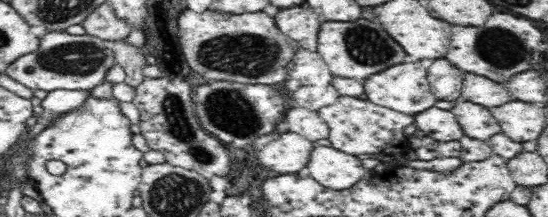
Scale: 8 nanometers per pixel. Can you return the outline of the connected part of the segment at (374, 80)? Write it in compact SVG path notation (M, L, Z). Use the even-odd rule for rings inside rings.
M420 61L391 65L388 69L382 69L366 77L362 81L362 86L364 86L366 99L376 105L398 110L400 113L415 115L434 107L437 101L436 96L430 91L427 69L420 64Z

